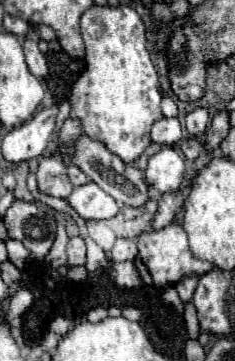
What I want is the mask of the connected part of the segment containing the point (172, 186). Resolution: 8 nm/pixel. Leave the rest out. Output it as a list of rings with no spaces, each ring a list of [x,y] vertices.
[[[163,148],[149,158],[145,170],[147,186],[159,190],[161,194],[177,192],[185,174],[183,156],[173,148]]]

